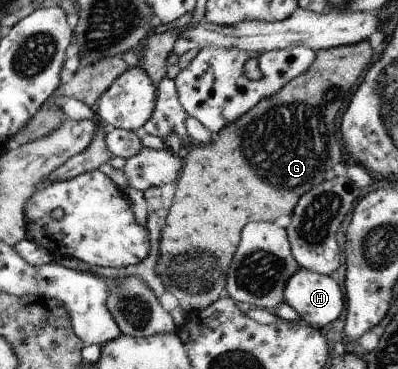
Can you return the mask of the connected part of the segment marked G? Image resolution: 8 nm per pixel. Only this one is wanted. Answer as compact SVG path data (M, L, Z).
M368 40L358 42L357 44L318 50L313 64L302 75L289 81L273 96L261 99L257 105L249 109L249 111L236 121L230 122L222 131L218 132L219 135L217 135L215 141L211 141L209 144L193 146L191 151L189 151L189 155L183 160L183 172L181 178L178 180L169 214L165 219L165 228L161 229L160 259L156 268L156 273L163 280L166 291L179 300L179 306L184 309L187 314L210 307L224 295L228 270L233 260L235 249L237 249L237 243L239 243L239 233L241 233L241 229L245 227L245 223L249 223L249 221L275 221L275 219L281 217L281 215L291 215L294 211L293 207L297 205L299 199L305 193L308 193L313 187L326 181L325 175L327 175L327 171L339 169L343 164L343 145L341 145L339 139L337 139L337 125L335 125L337 113L341 111L343 101L345 101L345 97L349 95L349 91L357 85L357 81L359 81L361 73L365 71L365 67L370 65L371 57L373 57L373 51L371 50L371 45Z

